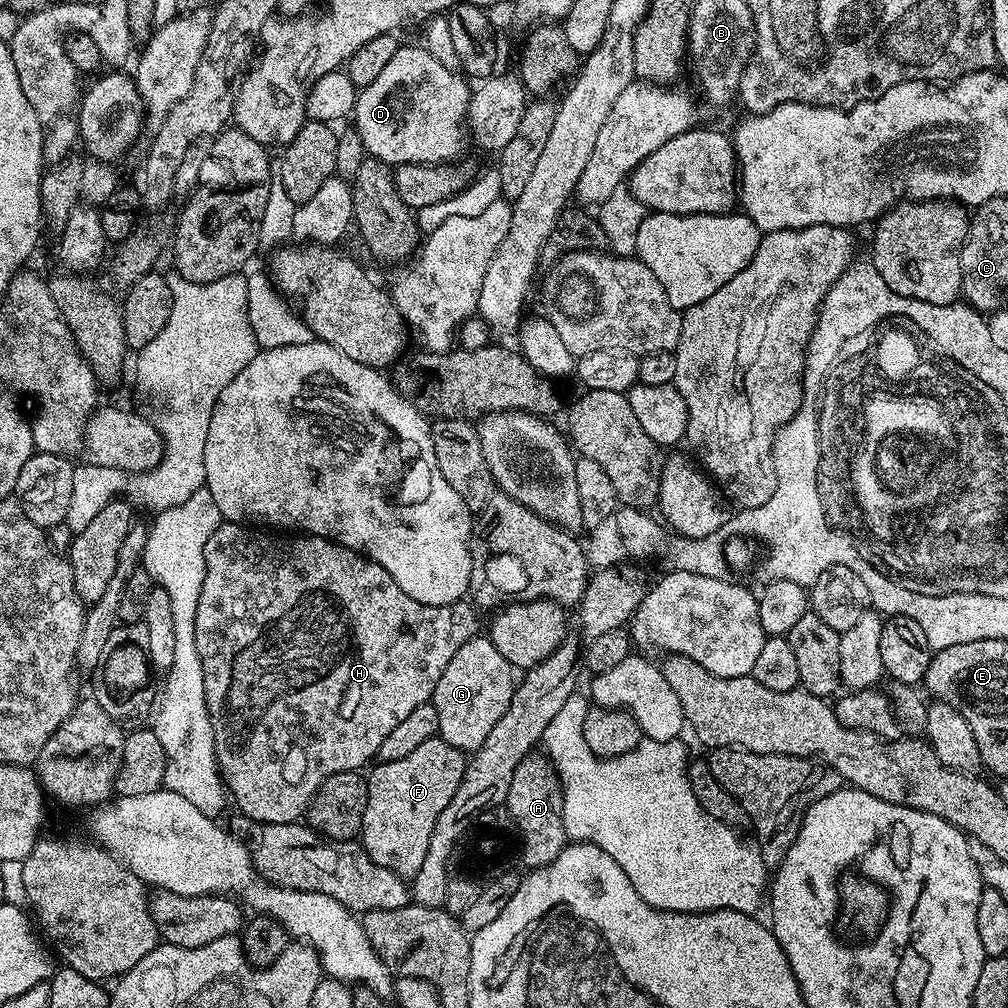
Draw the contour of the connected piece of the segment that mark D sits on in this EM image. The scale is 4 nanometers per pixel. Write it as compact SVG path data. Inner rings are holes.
M401 46L378 79L359 89L354 126L362 138L365 153L387 164L450 164L463 157L460 155L464 152L464 140L466 144L469 95L469 81L459 71L442 66L424 46Z

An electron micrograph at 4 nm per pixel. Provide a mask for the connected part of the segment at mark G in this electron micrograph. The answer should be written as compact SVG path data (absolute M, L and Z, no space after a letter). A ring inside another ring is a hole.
M477 634L470 638L457 650L454 658L450 658L450 666L446 666L442 678L438 678L438 686L434 690L430 703L438 710L438 734L446 742L460 749L465 754L471 754L482 746L489 738L490 730L498 723L498 718L506 714L506 710L512 701L514 691L514 669L502 654L498 654L498 646L487 635Z

